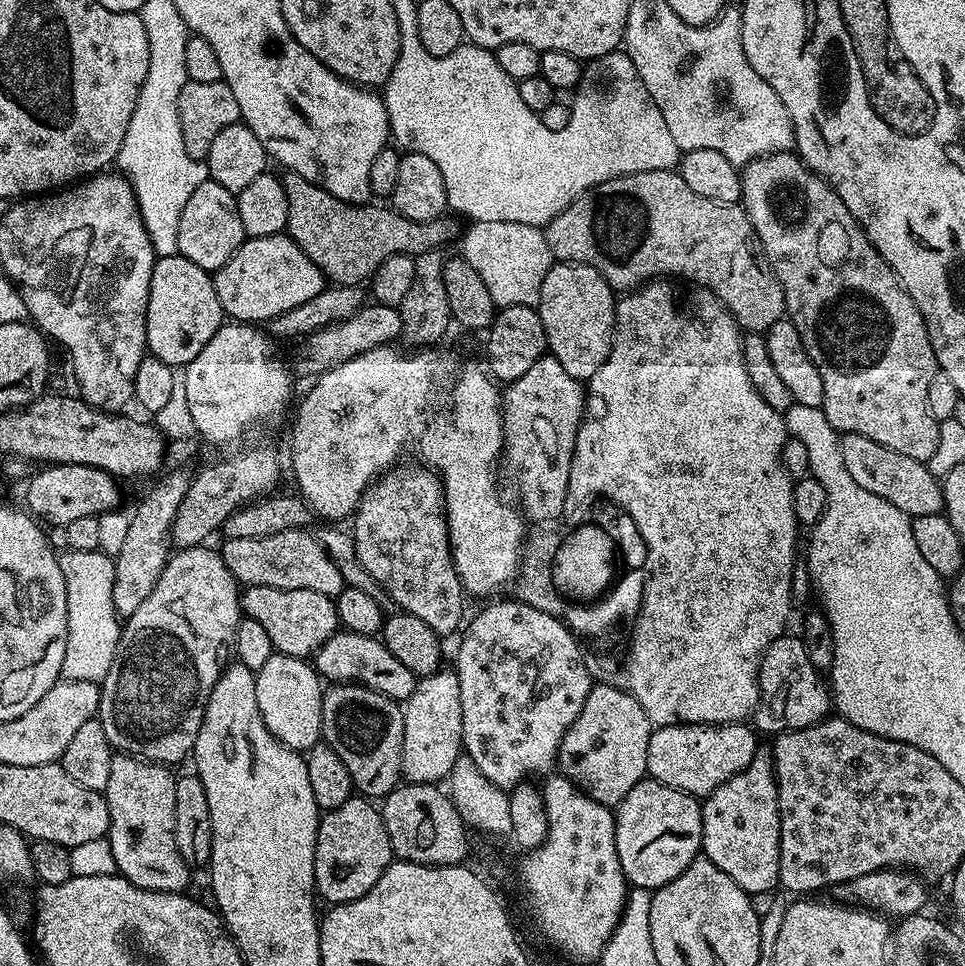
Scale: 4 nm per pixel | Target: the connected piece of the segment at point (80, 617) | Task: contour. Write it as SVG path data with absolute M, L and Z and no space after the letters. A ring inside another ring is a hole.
M65 551L60 556L62 578L66 580L66 622L68 637L66 638L66 658L62 658L61 677L78 682L94 682L100 684L110 670L120 645L121 617L114 610L114 586L116 585L116 561L111 555L103 556L103 551L73 552Z

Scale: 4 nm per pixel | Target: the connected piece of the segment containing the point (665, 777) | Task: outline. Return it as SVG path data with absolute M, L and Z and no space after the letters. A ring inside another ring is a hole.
M747 723L739 724L665 724L653 727L646 746L647 775L674 790L703 798L722 782L737 776L758 751L757 733Z

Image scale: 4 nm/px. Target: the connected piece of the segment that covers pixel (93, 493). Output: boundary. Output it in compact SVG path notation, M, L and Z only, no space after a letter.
M53 464L44 466L27 481L27 509L33 517L41 521L49 520L49 525L63 526L78 518L105 514L120 500L120 488L110 473L100 468L81 464Z

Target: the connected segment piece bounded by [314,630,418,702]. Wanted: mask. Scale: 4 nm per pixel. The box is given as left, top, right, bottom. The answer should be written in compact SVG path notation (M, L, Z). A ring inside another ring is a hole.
M337 630L327 642L314 653L314 667L325 681L337 684L364 684L378 690L397 702L403 702L414 694L416 677L384 644L383 639L347 630Z

